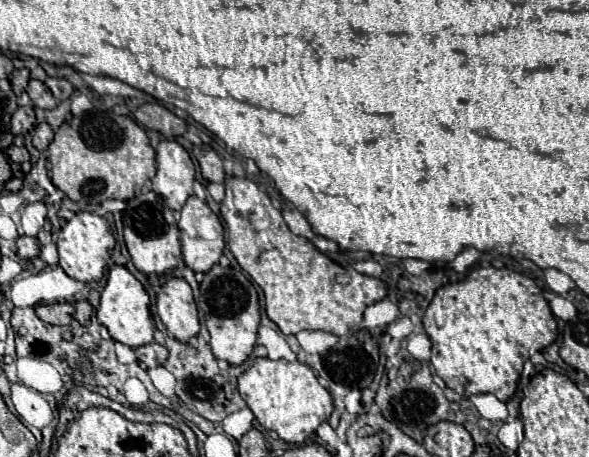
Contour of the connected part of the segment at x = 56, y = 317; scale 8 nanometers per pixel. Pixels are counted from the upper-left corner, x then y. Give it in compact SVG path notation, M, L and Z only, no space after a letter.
M53 303L53 305L37 305L35 313L41 321L51 325L69 325L75 315L73 303Z

